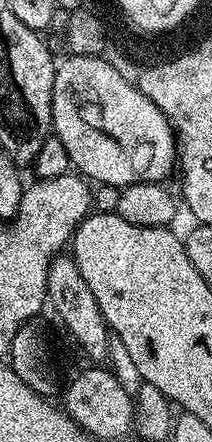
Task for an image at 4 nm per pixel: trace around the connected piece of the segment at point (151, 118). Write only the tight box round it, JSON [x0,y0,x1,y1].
[52,54,178,188]

